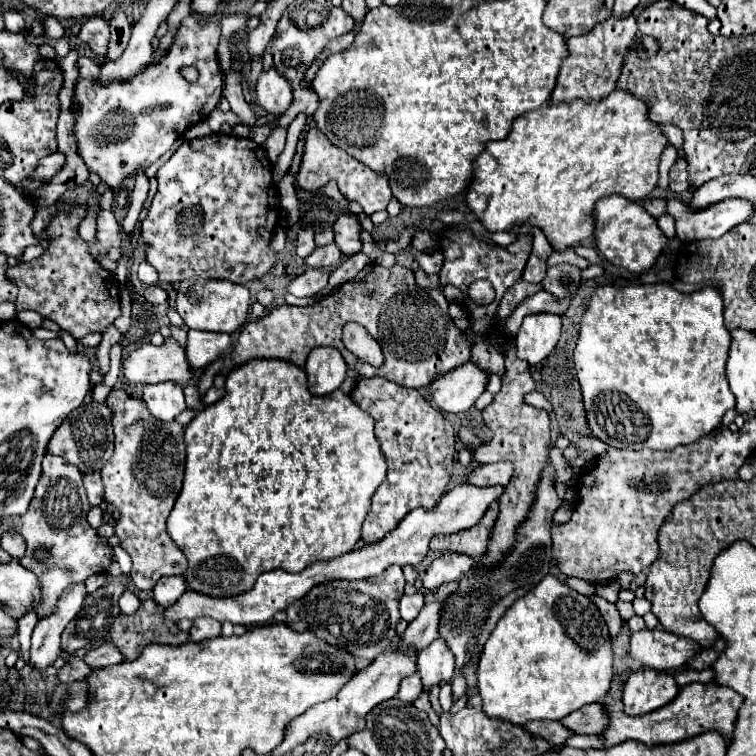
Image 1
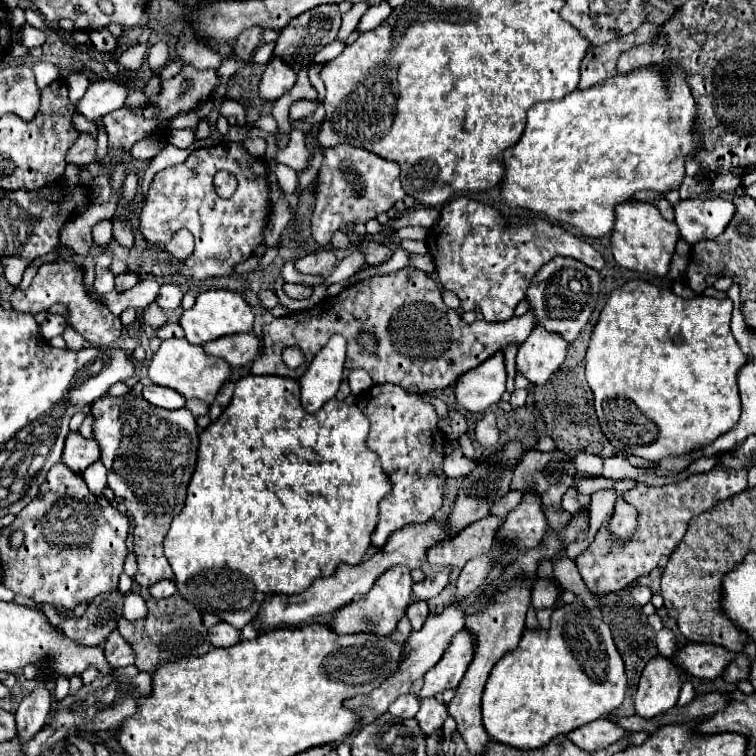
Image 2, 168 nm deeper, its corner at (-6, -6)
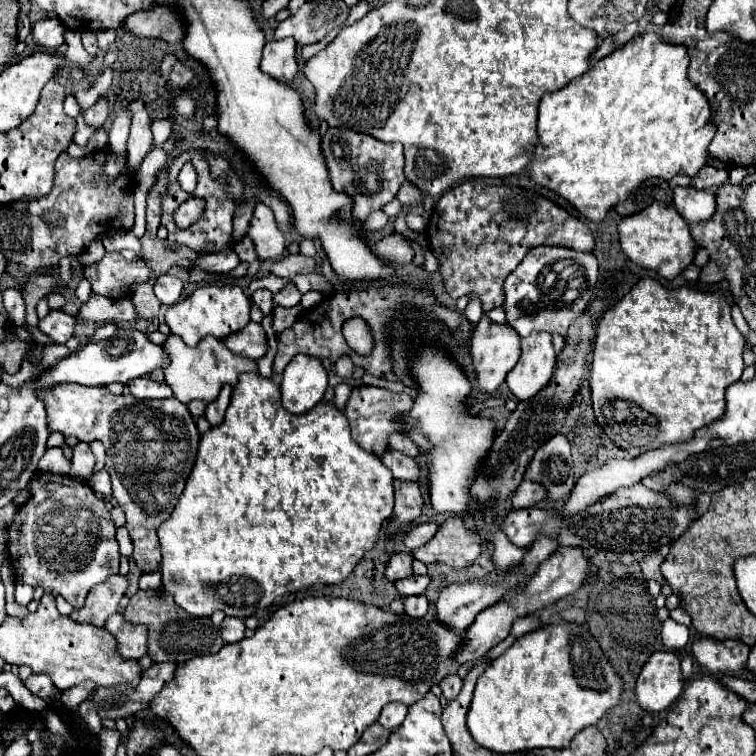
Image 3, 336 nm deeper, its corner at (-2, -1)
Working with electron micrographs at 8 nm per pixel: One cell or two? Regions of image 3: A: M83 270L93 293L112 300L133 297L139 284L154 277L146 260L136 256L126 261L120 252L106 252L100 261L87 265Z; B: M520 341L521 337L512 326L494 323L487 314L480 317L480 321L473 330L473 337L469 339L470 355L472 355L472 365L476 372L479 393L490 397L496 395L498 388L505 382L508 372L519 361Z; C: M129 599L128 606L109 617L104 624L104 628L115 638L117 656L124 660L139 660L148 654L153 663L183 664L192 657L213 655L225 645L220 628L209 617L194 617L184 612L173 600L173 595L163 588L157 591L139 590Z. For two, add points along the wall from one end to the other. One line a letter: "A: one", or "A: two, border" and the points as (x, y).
A: one
B: one
C: two, border (120, 611), (120, 614), (129, 622), (142, 624), (145, 627), (147, 653)

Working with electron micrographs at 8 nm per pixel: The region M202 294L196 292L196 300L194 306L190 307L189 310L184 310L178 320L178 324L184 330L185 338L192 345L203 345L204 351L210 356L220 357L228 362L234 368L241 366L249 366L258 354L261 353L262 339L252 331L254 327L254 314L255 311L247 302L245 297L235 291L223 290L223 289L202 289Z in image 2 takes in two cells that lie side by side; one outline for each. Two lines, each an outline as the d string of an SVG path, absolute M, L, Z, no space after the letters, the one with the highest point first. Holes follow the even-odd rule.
M202 289L202 294L196 292L194 306L184 310L178 324L184 330L185 338L192 345L203 345L216 338L252 331L255 311L245 297L235 291L223 289Z
M255 332L230 334L203 344L210 356L220 357L234 368L249 366L261 353L262 339Z

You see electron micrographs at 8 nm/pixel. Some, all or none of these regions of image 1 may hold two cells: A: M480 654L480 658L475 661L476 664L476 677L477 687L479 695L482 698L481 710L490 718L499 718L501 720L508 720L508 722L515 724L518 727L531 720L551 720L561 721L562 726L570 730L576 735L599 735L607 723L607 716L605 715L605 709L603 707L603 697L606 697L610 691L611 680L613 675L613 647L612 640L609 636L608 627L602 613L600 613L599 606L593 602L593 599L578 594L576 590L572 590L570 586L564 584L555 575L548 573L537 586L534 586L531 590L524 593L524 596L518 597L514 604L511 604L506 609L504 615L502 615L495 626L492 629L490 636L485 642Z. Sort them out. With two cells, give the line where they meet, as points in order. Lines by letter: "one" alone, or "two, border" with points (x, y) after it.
A: two, border (601, 702), (586, 703), (560, 720)

